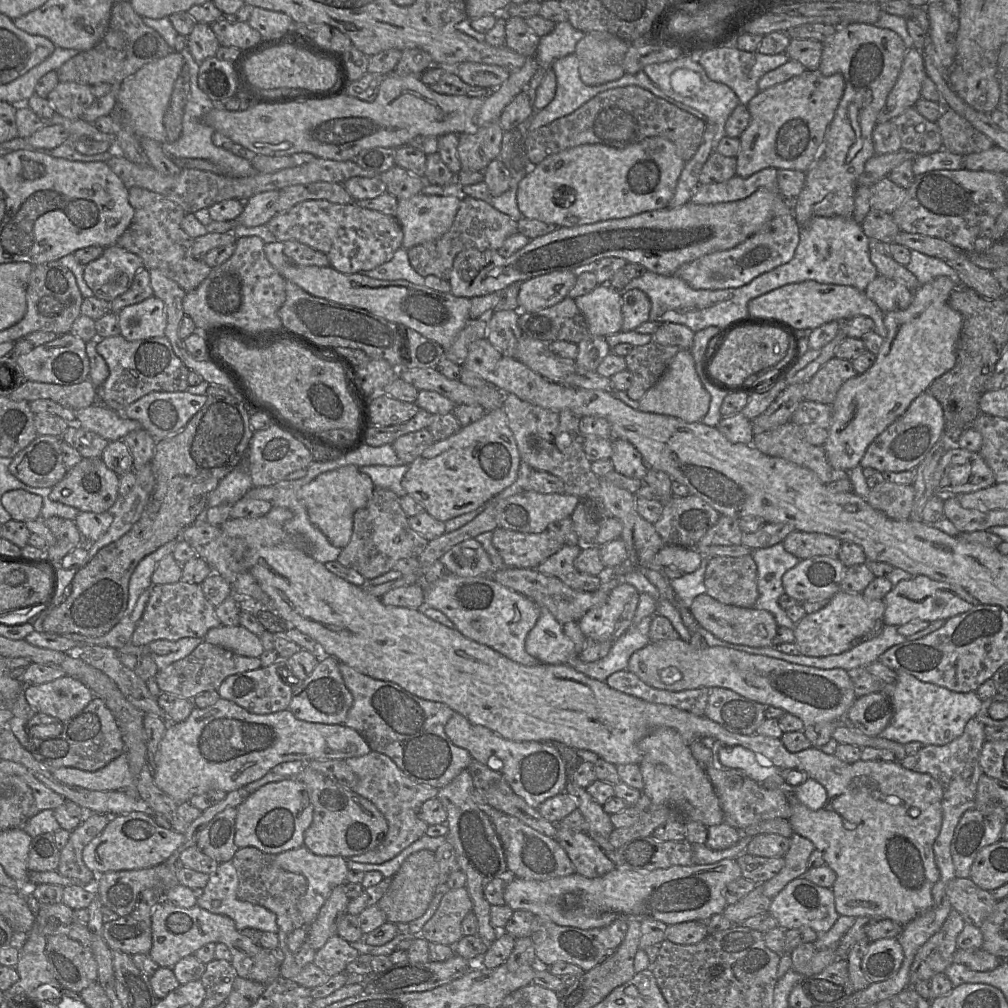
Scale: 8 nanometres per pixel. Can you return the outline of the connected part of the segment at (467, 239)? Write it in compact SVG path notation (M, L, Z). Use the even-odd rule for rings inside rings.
M462 196L459 209L450 229L441 237L408 249L412 267L423 277L434 275L449 280L453 262L466 248L498 250L503 242L518 232L517 221L495 209L489 202L470 196Z

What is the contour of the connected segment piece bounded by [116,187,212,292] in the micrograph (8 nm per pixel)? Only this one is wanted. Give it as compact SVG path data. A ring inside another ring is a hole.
M139 187L129 188L129 202L135 210L134 218L116 244L138 255L146 269L160 271L186 292L195 289L212 268L192 255L194 239L182 228L184 209L161 194Z

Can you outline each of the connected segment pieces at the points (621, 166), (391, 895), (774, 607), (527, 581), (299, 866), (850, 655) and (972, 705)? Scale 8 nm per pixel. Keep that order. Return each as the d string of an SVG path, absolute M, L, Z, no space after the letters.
M659 136L648 137L623 148L582 144L552 154L532 166L518 183L516 201L524 218L555 224L558 227L626 218L668 207L685 163L678 156L674 143Z
M420 850L408 856L399 871L391 879L391 884L377 903L388 922L407 925L420 918L427 910L439 888L439 866L435 853Z
M782 543L754 549L752 557L757 565L758 588L758 598L753 608L772 613L778 626L794 629L794 622L778 601L785 593L782 584L783 575L796 566L800 559L787 552Z
M503 568L494 571L489 577L499 584L528 597L538 606L547 608L562 625L571 621L579 622L591 608L601 604L609 594L597 590L576 591L557 577L544 575L536 568Z
M301 846L274 855L275 863L281 869L300 874L307 880L306 893L298 902L298 910L304 920L304 927L308 927L317 917L320 909L330 896L331 892L347 882L346 876L349 870L347 859L340 856L320 856L312 853L308 848Z
M894 625L884 626L880 635L858 644L843 653L825 657L809 657L802 654L790 655L778 651L776 646L750 647L731 643L731 648L749 654L763 655L785 661L811 666L819 669L841 668L849 671L858 667L866 667L877 661L886 650L907 640L907 637L899 634L898 627Z
M896 672L894 684L883 684L882 691L890 696L893 717L880 736L901 744L920 742L923 745L945 745L962 735L968 721L976 716L982 700L976 692L959 693L916 677Z

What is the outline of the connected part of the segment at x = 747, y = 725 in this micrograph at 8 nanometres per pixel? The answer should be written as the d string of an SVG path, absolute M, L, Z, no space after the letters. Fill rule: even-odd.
M714 687L703 715L731 733L750 735L766 718L766 707L730 689Z

